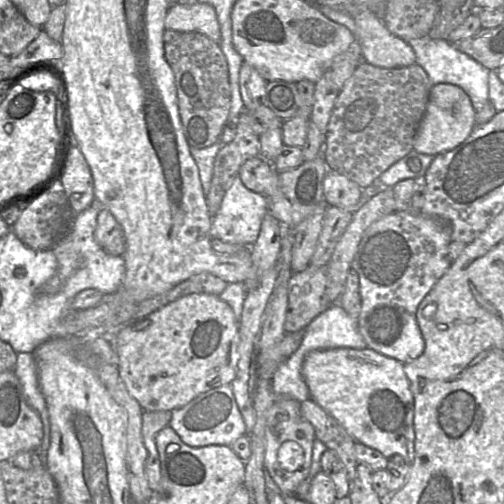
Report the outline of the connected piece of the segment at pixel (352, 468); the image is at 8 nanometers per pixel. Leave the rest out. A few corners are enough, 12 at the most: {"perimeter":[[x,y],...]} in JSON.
{"perimeter":[[311,398],[300,403],[315,439],[343,462],[351,491],[355,439]]}

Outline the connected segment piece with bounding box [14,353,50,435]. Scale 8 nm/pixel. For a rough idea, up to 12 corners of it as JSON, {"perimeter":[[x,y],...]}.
{"perimeter":[[18,353],[14,372],[28,405],[50,435],[46,402],[33,354]]}

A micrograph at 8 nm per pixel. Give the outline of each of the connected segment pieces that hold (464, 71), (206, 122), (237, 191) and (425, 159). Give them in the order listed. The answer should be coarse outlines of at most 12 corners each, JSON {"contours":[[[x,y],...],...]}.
{"contours":[[[447,40],[406,42],[433,85],[459,86],[475,112],[489,101],[489,70]],[[165,30],[189,147],[221,139],[231,90],[219,45]],[[236,176],[211,230],[225,243],[251,247],[269,199]],[[413,149],[363,189],[363,201],[402,180],[424,179],[434,156]]]}

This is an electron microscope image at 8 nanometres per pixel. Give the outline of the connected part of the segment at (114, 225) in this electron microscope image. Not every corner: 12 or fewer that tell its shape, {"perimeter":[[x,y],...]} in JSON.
{"perimeter":[[106,208],[95,240],[110,255],[126,251],[124,230]]}

